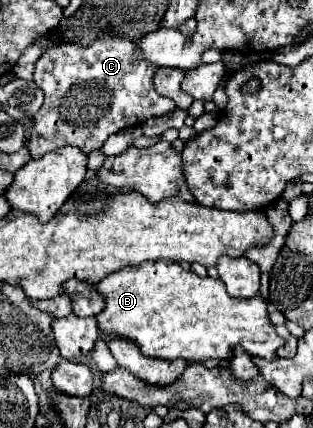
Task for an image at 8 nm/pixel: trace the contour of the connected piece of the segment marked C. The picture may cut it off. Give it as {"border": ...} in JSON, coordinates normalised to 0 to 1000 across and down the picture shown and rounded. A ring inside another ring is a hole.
{"border":[[[316,79],[316,89],[291,107],[233,107],[233,103],[188,103],[182,112],[150,117],[112,150],[112,192],[144,210],[144,243],[105,276],[105,299],[93,327],[80,332],[99,369],[131,369],[137,360],[182,350],[195,341],[246,341],[272,360],[304,346],[323,346],[348,313],[367,313],[412,294],[450,294],[470,276],[508,276],[553,262],[565,248],[553,234],[508,224],[489,206],[489,173],[495,154],[450,136],[438,107],[367,79]]]}

